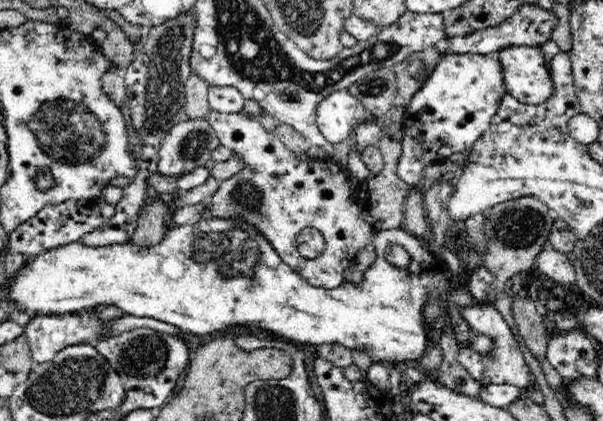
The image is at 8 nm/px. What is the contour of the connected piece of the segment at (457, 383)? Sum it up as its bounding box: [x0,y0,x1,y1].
[436,332,483,398]

